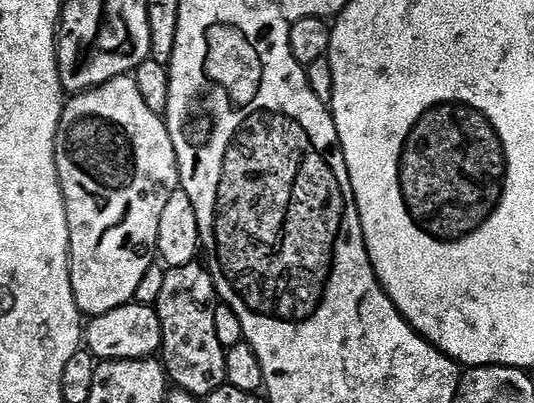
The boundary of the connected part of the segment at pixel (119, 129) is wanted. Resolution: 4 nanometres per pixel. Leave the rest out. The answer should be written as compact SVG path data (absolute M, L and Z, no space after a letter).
M136 76L112 77L107 83L70 96L61 112L55 163L65 196L69 224L69 278L82 314L98 317L134 300L155 261L159 223L171 193L179 188L175 147L162 114L145 102Z

